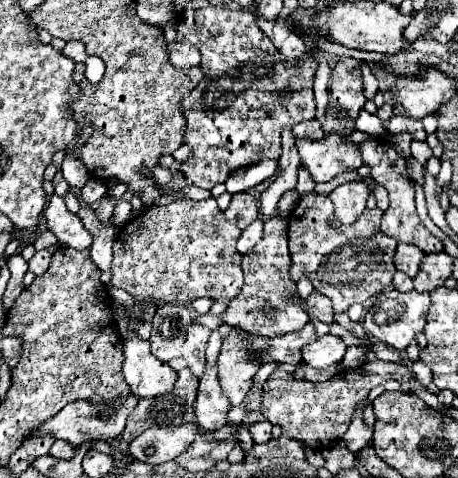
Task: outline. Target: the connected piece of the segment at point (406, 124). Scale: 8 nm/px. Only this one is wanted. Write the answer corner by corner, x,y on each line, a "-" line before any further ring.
401,114
393,116
387,122
386,128
391,134
398,134
405,131
414,133
418,130
422,130
422,122
421,120
408,118
408,116

